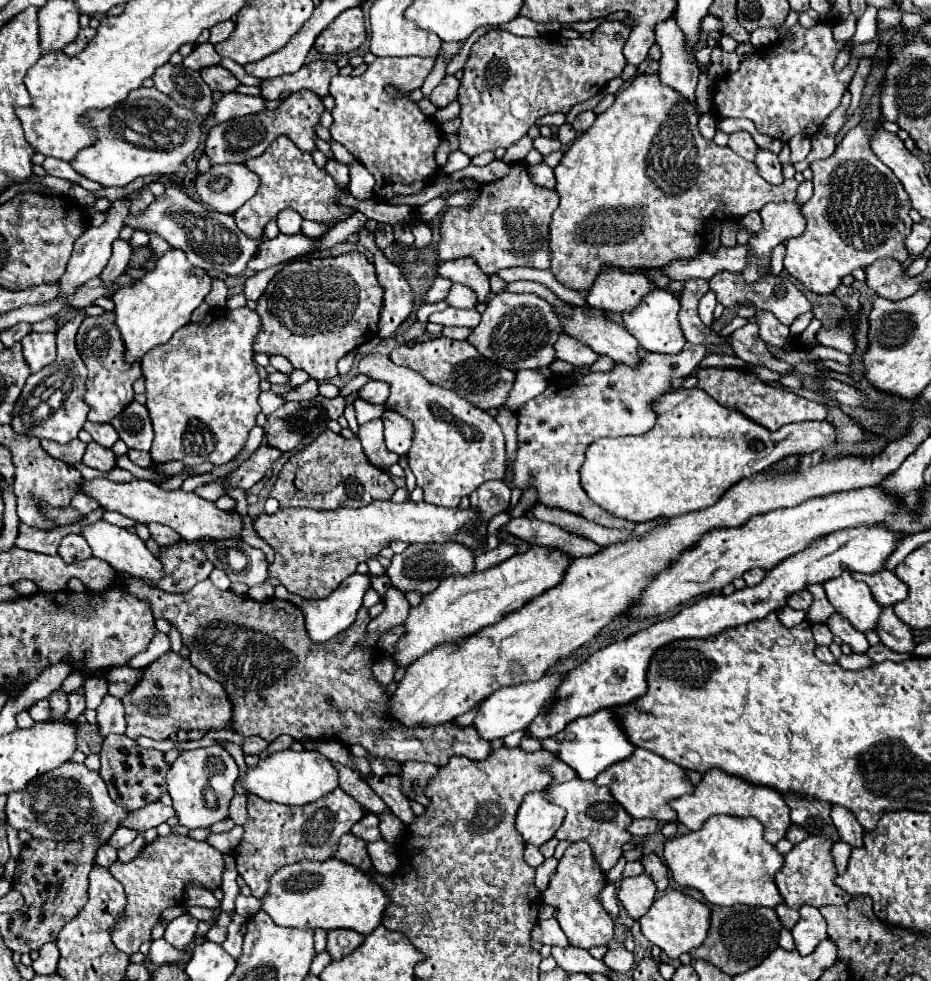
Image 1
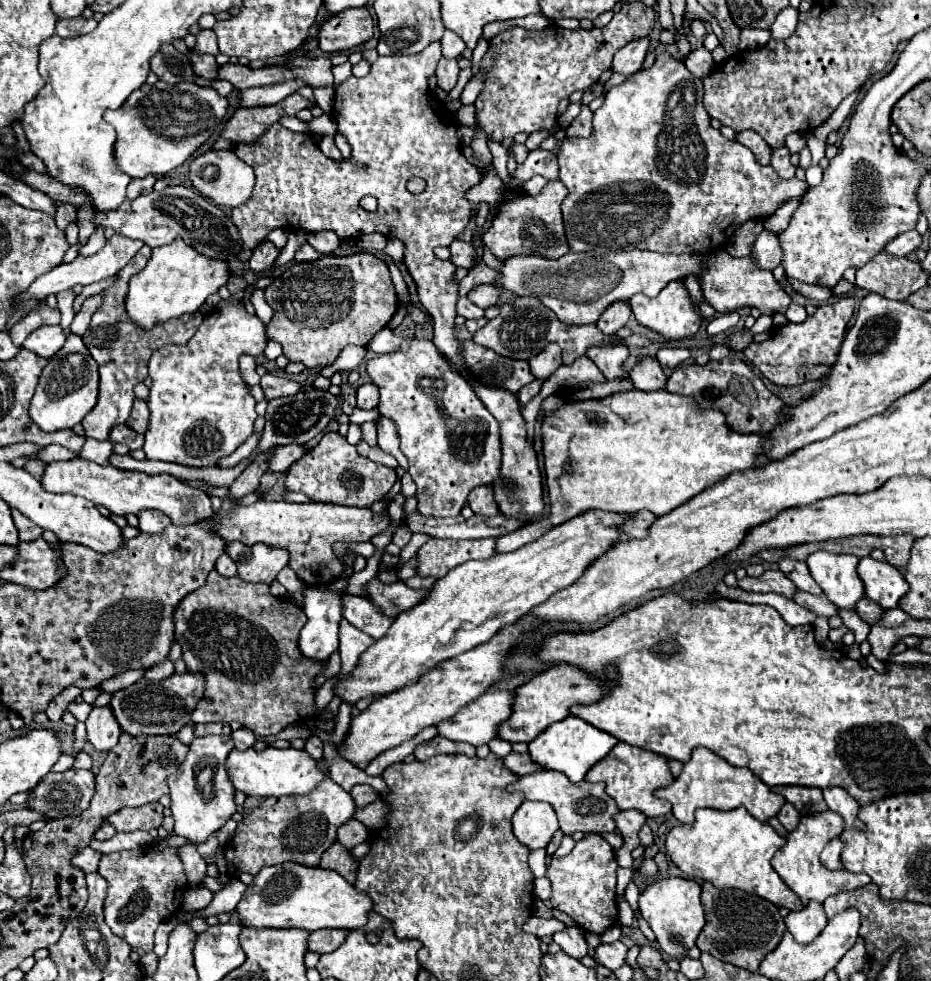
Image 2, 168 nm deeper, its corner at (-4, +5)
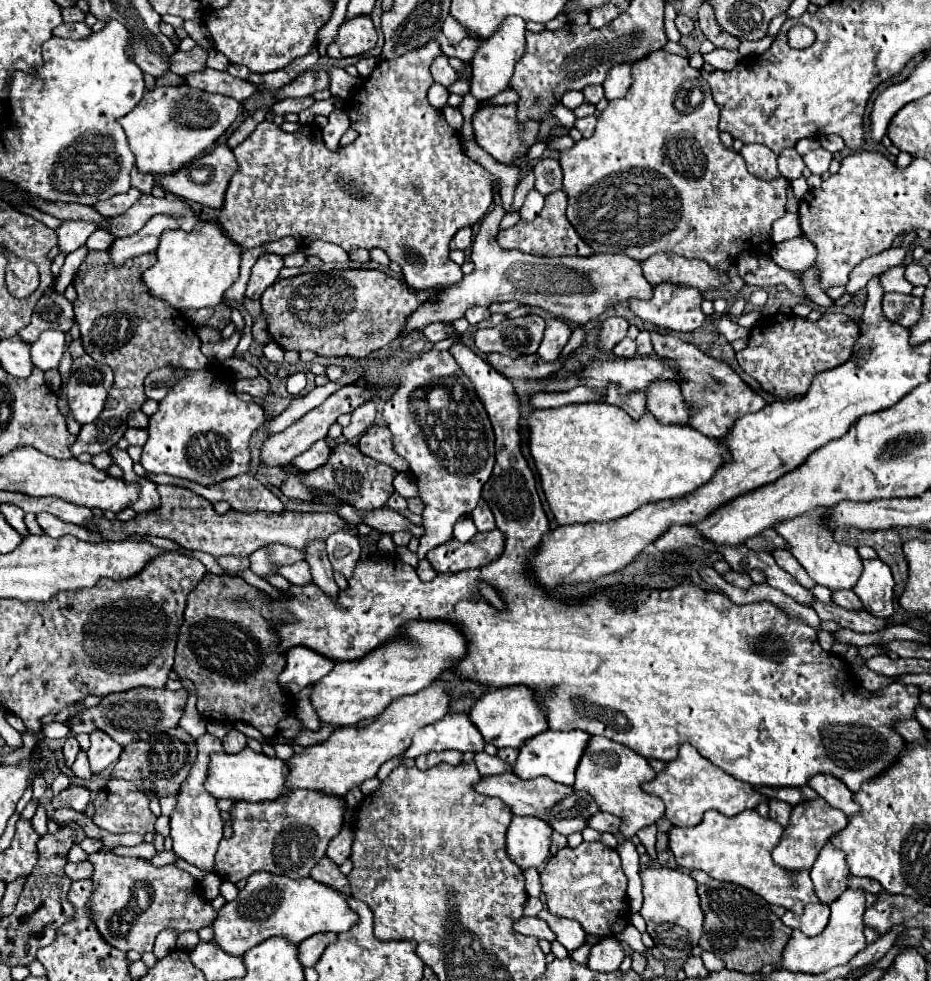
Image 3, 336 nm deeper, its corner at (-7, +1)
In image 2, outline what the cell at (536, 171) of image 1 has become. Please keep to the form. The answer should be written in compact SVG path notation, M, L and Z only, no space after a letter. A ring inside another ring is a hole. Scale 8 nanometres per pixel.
M534 175L530 181L524 183L524 191L528 191L530 195L536 195L536 193L540 193L540 189L542 189L546 183L548 183L546 177L542 177L542 175Z

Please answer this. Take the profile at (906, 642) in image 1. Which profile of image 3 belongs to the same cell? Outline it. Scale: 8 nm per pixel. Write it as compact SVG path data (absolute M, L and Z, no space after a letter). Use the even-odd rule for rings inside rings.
M833 591L831 599L833 599L833 603L837 603L845 609L863 609L863 605L859 603L859 597L853 591Z

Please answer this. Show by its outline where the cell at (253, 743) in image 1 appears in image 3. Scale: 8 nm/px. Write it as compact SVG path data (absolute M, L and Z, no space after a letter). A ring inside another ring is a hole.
M231 729L227 735L225 735L225 739L221 741L223 743L223 751L225 753L239 753L239 751L243 751L245 747L247 747L247 737L241 733L241 731L237 731L237 729Z

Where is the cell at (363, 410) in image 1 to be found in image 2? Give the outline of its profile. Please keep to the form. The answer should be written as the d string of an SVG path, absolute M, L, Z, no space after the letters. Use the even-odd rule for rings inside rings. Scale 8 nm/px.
M354 409L354 413L350 415L350 423L366 423L366 421L376 421L380 419L380 411L378 409L370 409L370 411L364 411L364 409Z

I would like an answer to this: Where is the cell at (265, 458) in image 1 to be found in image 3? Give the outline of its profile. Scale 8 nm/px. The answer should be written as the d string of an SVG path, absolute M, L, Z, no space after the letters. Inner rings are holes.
M321 439L319 443L313 443L303 455L295 457L293 463L295 463L301 471L315 471L315 469L319 469L319 467L323 467L323 465L327 463L329 455L331 455L331 447L327 445L325 439Z

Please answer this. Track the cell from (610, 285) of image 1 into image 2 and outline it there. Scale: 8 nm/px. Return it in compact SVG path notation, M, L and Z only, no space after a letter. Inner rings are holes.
M616 301L608 305L608 309L600 315L596 325L604 335L614 335L620 327L626 325L628 319L630 319L630 305L626 301Z

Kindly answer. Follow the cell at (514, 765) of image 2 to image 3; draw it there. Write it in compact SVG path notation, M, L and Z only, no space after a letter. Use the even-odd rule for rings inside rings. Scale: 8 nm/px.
M485 751L475 753L475 765L481 775L497 775L503 771L511 771L511 767L507 767L507 763L503 763L499 757L489 757Z

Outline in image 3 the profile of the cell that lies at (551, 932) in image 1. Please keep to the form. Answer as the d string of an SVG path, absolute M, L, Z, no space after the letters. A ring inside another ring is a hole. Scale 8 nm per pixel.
M521 917L513 923L513 927L515 927L515 931L519 931L523 935L531 935L531 937L537 937L537 939L547 939L549 943L555 941L555 933L539 917Z

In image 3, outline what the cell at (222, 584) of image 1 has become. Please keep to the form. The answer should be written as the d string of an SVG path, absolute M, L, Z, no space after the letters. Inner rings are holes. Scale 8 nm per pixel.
M223 555L217 559L219 565L225 569L225 571L231 571L231 573L237 573L237 571L243 571L243 569L249 569L249 559L247 557L235 557L235 555Z

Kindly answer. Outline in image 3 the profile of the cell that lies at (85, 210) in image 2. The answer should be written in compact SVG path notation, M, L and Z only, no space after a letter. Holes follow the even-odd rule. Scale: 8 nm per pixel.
M79 247L77 251L73 251L71 255L65 257L65 263L63 263L63 267L61 267L61 275L59 275L57 281L55 281L55 291L59 291L59 293L65 291L65 287L73 281L73 275L77 273L77 269L79 269L79 265L83 263L85 255L87 255L87 249L85 249L85 247Z

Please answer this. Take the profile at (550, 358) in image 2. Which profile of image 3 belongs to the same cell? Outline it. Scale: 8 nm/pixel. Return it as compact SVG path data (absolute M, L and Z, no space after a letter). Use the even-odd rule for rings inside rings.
M547 319L547 327L545 327L545 335L539 347L539 357L543 361L553 361L559 357L561 349L567 345L571 337L571 329L567 325L567 321L563 319Z

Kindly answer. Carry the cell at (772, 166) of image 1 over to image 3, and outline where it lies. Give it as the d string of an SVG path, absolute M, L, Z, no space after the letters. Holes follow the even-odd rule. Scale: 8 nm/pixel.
M783 149L781 151L781 155L779 155L779 173L785 179L789 179L789 181L799 179L803 169L805 169L803 157L795 149Z

